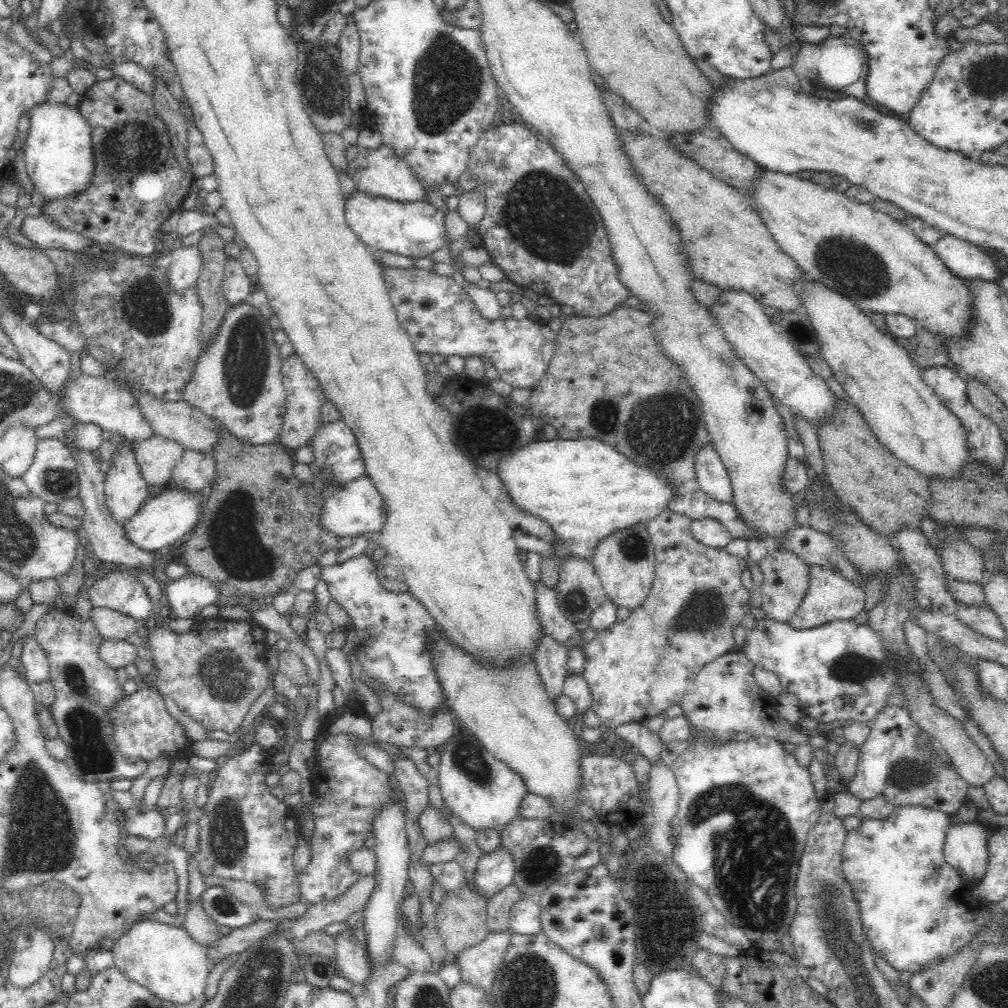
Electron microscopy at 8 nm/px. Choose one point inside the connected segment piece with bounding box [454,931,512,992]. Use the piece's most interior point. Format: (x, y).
(478, 964)

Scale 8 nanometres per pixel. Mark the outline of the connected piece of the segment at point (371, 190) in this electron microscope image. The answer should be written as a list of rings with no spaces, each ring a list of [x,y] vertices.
[[[382,145],[376,150],[359,149],[358,156],[350,162],[347,175],[358,191],[400,202],[416,202],[426,198],[427,191],[410,165],[394,149]]]

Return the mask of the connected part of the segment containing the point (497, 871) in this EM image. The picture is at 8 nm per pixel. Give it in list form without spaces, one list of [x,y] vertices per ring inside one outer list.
[[[502,844],[493,852],[482,853],[475,869],[474,880],[480,890],[492,896],[500,892],[506,884],[513,882],[514,858]]]

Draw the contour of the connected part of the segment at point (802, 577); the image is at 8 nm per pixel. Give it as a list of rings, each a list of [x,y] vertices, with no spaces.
[[[774,551],[768,553],[760,564],[764,583],[760,587],[761,610],[769,619],[788,623],[808,591],[808,565],[792,551]]]

